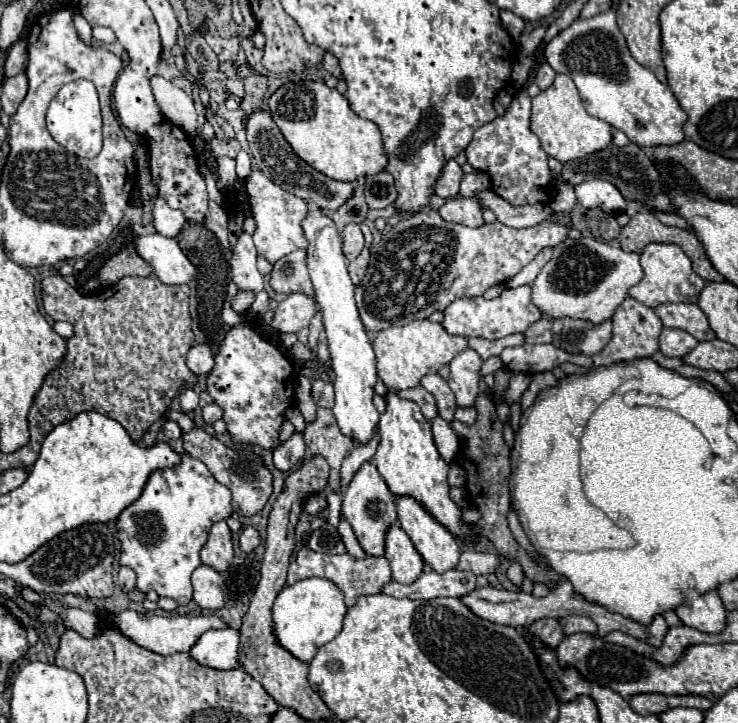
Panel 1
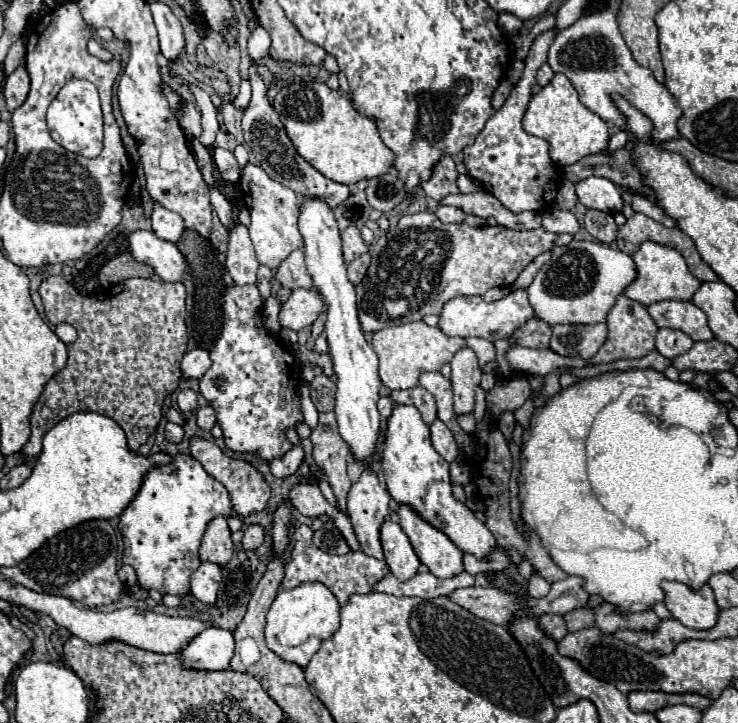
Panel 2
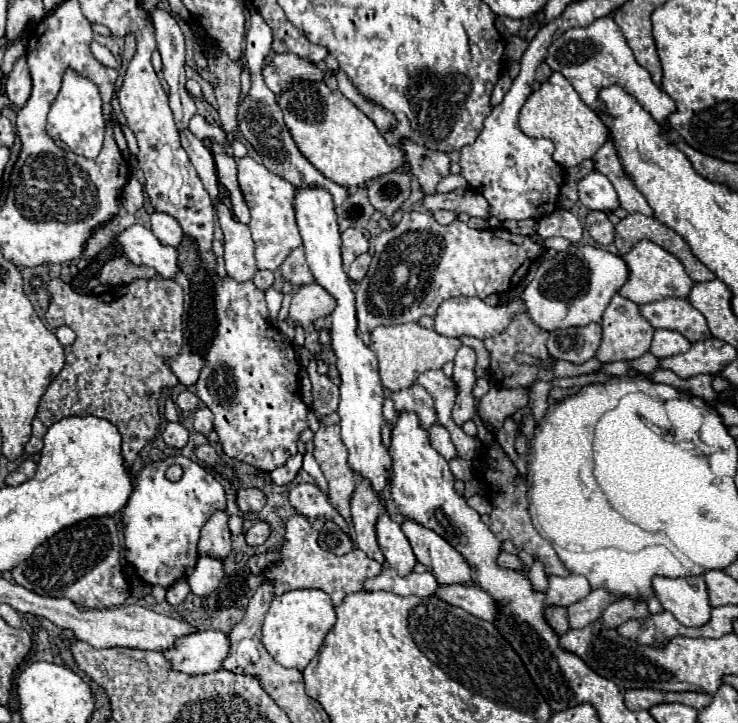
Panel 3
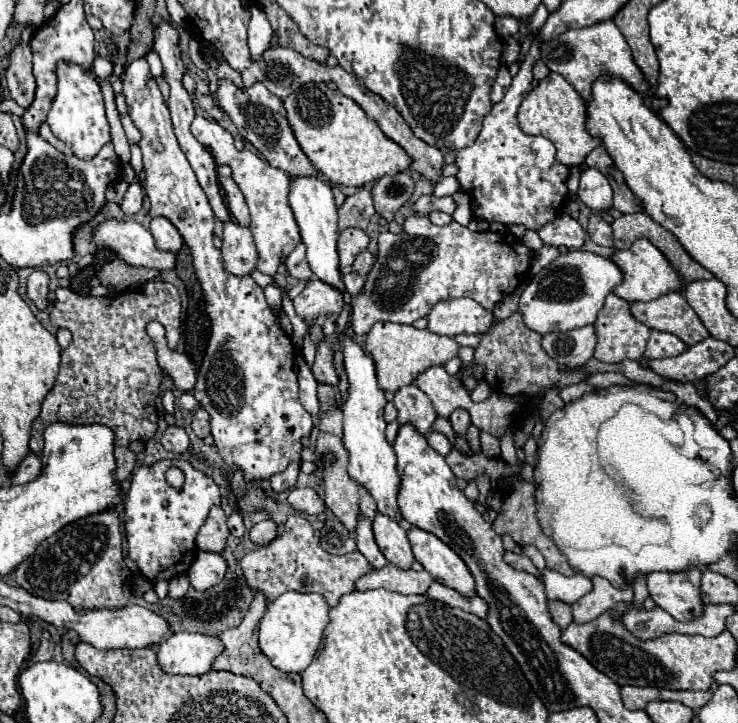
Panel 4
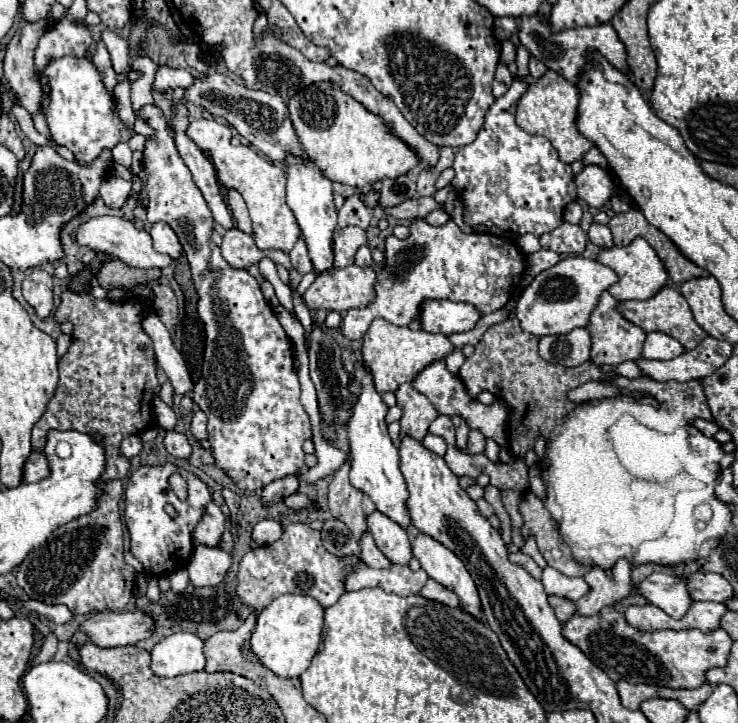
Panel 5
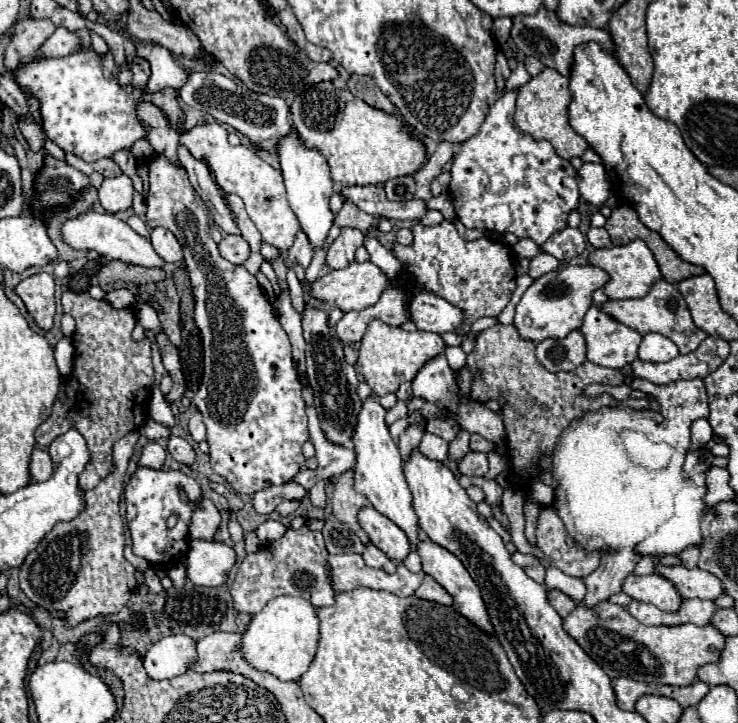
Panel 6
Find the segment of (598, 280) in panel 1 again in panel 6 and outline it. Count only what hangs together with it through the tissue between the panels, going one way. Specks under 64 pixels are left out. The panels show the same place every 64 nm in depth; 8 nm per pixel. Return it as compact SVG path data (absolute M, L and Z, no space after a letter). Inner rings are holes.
M590 264L564 266L556 272L548 272L532 282L516 306L514 326L522 340L542 342L546 338L564 338L572 330L578 330L584 314L592 306L592 292L608 282L608 274Z

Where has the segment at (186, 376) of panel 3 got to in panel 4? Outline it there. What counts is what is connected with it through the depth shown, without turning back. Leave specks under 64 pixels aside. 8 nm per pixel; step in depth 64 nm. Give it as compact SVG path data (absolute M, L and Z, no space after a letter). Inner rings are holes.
M150 322L146 332L154 340L156 354L158 354L158 364L166 370L166 374L172 378L174 386L180 392L190 392L196 384L196 372L194 372L194 364L184 356L185 338L180 338L176 350L170 350L166 342L156 342L156 326L162 326L162 324L160 322Z

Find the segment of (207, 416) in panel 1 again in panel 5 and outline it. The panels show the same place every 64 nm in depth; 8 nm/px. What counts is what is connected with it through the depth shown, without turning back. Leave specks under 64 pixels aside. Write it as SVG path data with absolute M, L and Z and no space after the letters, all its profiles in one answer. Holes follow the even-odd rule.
M198 410L196 414L194 414L194 418L192 418L192 424L190 424L190 432L194 434L194 438L196 440L206 440L206 414L202 412L202 410Z

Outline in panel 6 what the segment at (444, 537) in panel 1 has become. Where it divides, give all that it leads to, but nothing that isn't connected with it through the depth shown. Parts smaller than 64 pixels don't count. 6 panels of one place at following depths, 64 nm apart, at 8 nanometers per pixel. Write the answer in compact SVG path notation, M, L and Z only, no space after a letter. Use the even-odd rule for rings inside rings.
M432 540L420 542L418 554L420 554L420 558L422 558L424 572L430 574L430 576L454 598L452 608L456 608L456 612L460 612L462 616L468 616L468 620L472 620L472 624L476 624L478 628L484 628L484 632L492 632L492 634L494 634L492 622L488 620L486 604L484 604L484 600L482 600L482 594L480 594L480 588L478 588L478 584L472 580L472 576L468 574L468 570L462 566L462 562L460 562L452 552L448 552L446 548L434 544Z

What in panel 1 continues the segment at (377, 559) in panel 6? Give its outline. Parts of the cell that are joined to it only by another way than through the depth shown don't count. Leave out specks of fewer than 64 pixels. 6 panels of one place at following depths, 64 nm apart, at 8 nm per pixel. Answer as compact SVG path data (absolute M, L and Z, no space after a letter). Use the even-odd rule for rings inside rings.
M364 462L346 486L342 496L342 516L352 524L354 534L368 556L384 556L384 534L396 520L394 494L388 490L378 468L372 462Z

